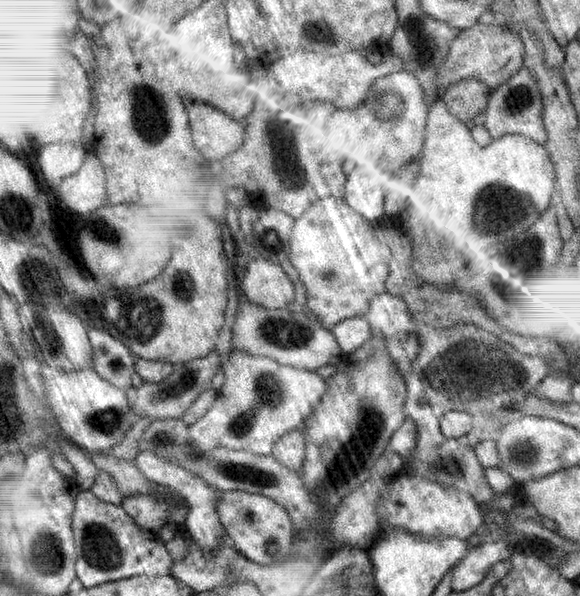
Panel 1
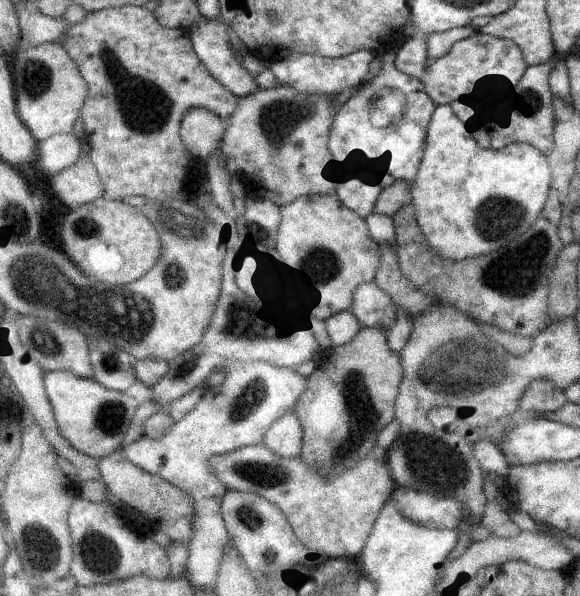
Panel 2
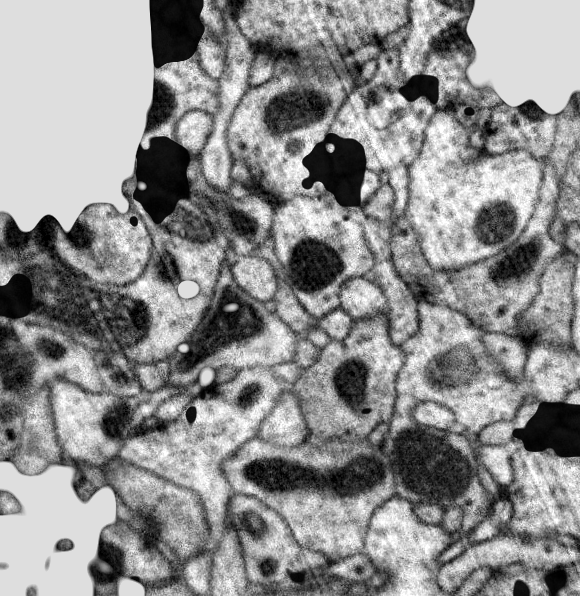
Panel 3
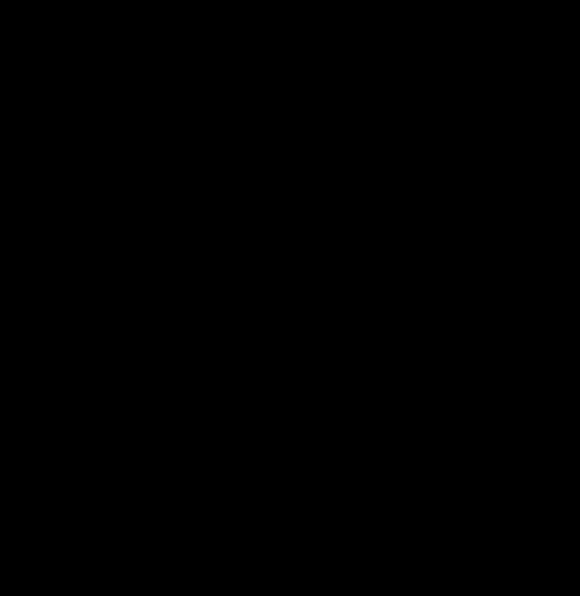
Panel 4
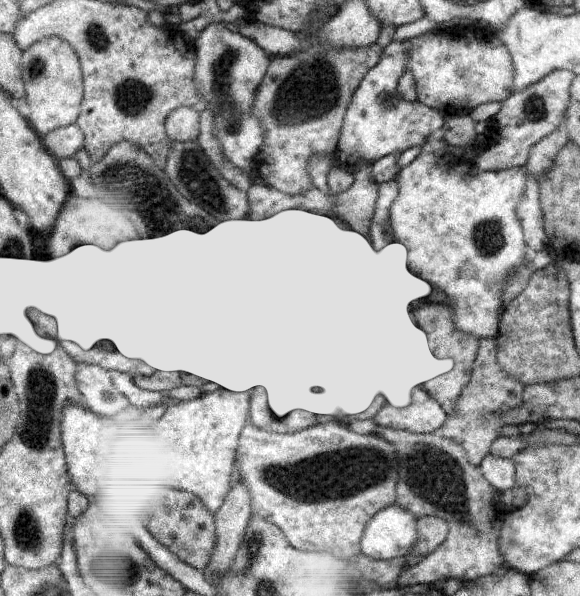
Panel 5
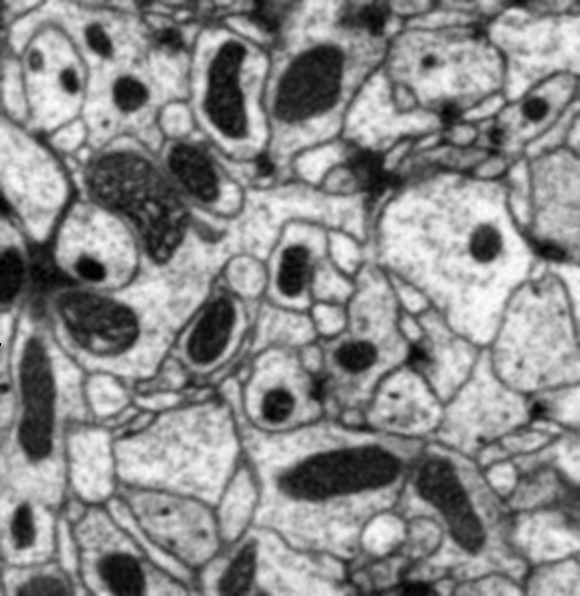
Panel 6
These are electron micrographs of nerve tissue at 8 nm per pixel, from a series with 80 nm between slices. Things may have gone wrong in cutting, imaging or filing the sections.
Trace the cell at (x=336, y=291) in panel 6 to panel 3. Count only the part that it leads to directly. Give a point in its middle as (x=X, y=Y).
(x=362, y=298)

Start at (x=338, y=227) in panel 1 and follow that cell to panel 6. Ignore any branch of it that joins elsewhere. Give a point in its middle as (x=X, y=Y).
(x=290, y=269)

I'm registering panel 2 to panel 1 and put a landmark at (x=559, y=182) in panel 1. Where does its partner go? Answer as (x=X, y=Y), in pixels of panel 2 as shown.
(x=564, y=186)

